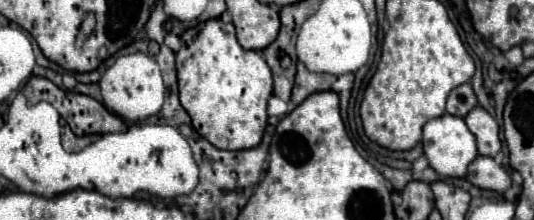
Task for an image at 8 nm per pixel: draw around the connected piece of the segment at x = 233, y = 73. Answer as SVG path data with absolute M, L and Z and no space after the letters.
M210 19L200 27L186 29L180 35L182 47L176 51L176 73L178 73L178 89L180 103L188 111L192 119L192 127L200 137L216 145L218 149L250 149L262 141L262 133L266 127L266 103L272 95L272 73L260 51L246 51L236 41L236 31L232 23L224 23L222 19Z

